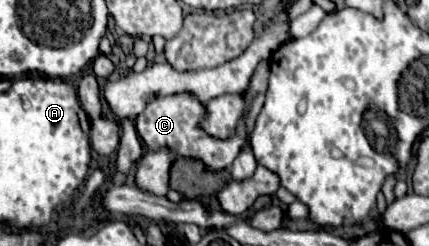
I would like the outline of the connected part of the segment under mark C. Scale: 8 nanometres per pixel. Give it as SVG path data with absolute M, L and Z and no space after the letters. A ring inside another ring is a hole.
M181 92L181 94L171 94L171 96L159 96L151 104L147 104L147 108L135 118L135 128L149 150L165 148L177 156L201 160L207 170L219 172L219 170L227 170L233 164L233 160L241 154L241 148L247 142L247 134L249 134L245 126L247 112L249 110L243 112L243 118L239 120L233 136L215 138L201 128L201 120L207 114L207 106L197 96L189 92Z

